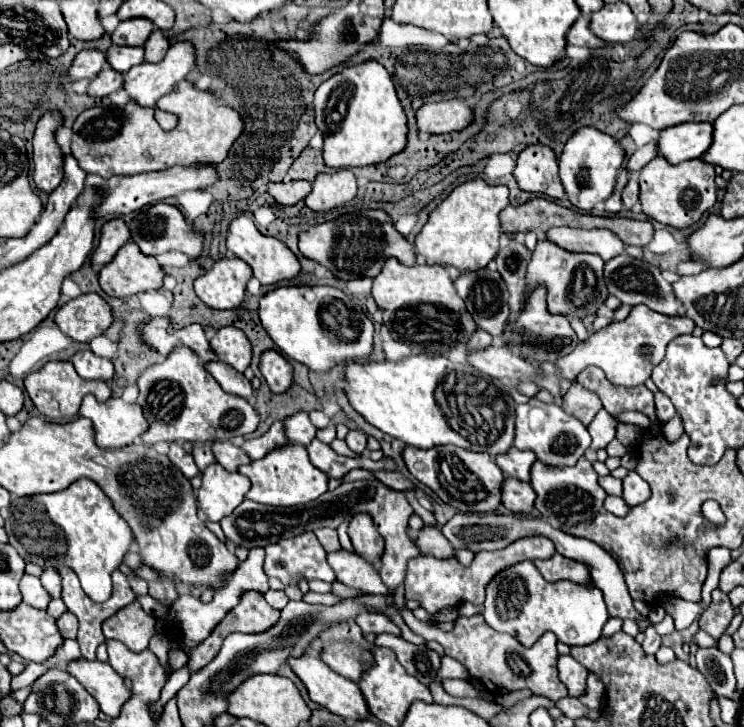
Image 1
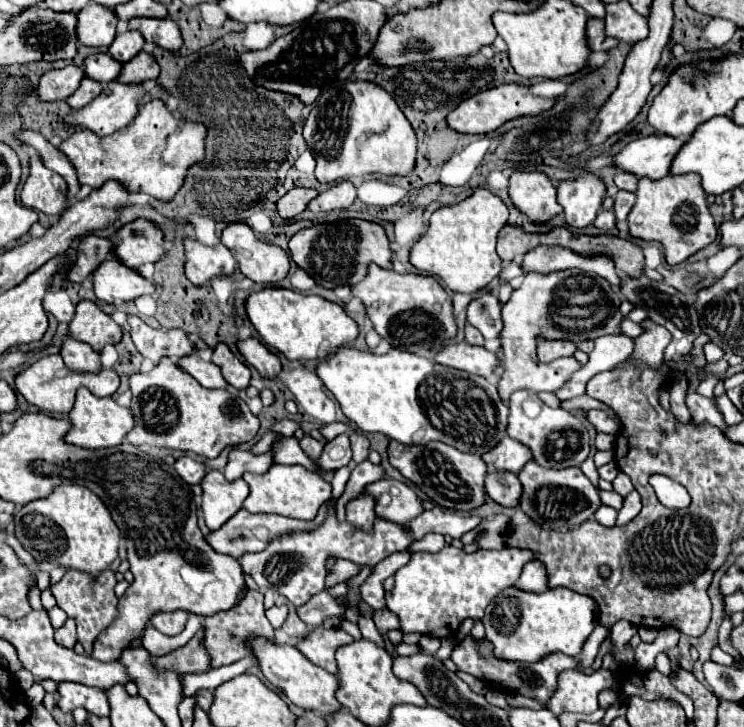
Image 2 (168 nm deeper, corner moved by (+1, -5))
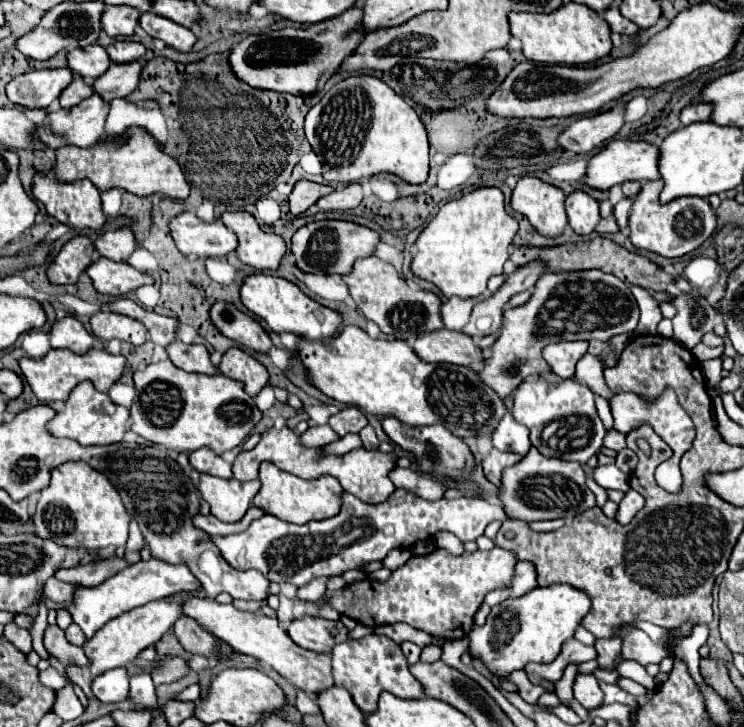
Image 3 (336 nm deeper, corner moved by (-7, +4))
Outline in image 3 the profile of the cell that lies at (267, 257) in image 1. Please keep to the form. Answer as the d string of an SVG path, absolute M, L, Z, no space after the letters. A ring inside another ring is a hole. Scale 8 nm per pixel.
M245 210L224 212L222 222L236 232L240 246L238 258L258 270L278 270L282 256L286 254L286 242L276 234L266 234Z

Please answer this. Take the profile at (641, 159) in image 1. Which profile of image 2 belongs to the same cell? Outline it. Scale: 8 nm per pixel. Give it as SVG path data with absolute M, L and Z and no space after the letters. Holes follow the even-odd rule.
M618 171L616 177L614 177L614 183L618 189L624 189L624 191L636 191L636 185L638 185L638 179L632 177L632 173L624 173L624 171Z

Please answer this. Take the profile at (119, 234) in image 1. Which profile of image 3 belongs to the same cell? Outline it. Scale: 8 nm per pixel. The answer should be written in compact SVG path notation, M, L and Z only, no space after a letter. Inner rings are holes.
M84 234L68 240L48 268L50 282L52 284L76 284L80 274L86 272L86 268L90 266L94 252L96 252L94 240L90 240Z

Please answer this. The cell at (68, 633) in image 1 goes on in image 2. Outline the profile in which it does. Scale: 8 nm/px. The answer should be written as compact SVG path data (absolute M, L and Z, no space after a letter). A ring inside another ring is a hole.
M68 619L68 621L56 631L56 641L58 641L62 647L74 649L74 643L76 643L76 625L74 625L72 619Z

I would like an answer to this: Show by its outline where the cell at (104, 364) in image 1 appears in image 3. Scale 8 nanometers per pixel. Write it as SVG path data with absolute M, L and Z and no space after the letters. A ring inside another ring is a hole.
M64 316L50 330L50 346L84 354L94 346L94 336L74 316Z

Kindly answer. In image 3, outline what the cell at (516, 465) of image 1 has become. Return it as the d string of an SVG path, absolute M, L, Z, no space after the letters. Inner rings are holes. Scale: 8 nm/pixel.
M506 414L500 424L496 426L492 434L492 442L498 450L502 452L516 452L520 456L526 456L530 450L530 438L528 438L528 428L518 424L512 414Z

